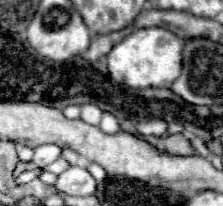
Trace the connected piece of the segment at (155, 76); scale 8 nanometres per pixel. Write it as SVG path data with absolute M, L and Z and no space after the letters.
M149 27L137 29L131 35L127 35L121 43L117 43L107 55L107 67L117 83L127 85L131 89L171 87L171 83L181 73L181 59L183 59L183 39L175 37L175 33L167 29Z

